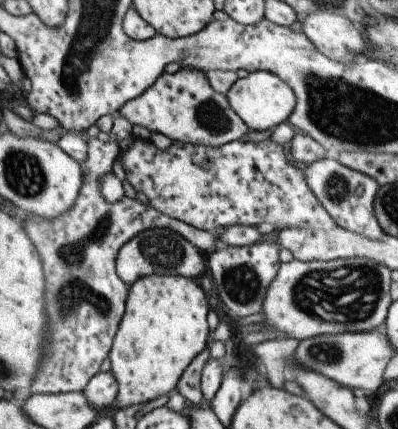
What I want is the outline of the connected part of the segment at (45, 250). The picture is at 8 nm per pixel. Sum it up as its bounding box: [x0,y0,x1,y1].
[20,137,225,395]

